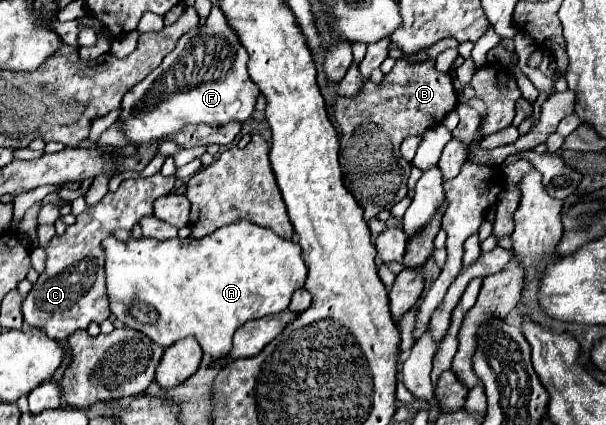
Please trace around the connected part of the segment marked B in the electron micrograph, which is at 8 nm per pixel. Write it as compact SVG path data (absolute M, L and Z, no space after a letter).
M452 38L440 40L440 44L434 44L426 52L430 54L428 62L410 64L404 60L396 60L394 70L386 76L382 86L374 86L368 82L356 98L342 98L336 96L334 100L334 118L340 126L340 166L344 176L344 186L350 190L350 194L356 198L356 202L364 210L364 218L374 218L380 210L390 210L394 204L398 204L408 194L408 176L410 176L410 162L406 162L400 154L400 144L408 136L420 136L426 132L426 128L432 128L442 122L442 118L452 112L458 104L458 96L452 88L452 78L444 72L438 72L434 68L434 60L440 52L448 48L456 48L458 42Z

